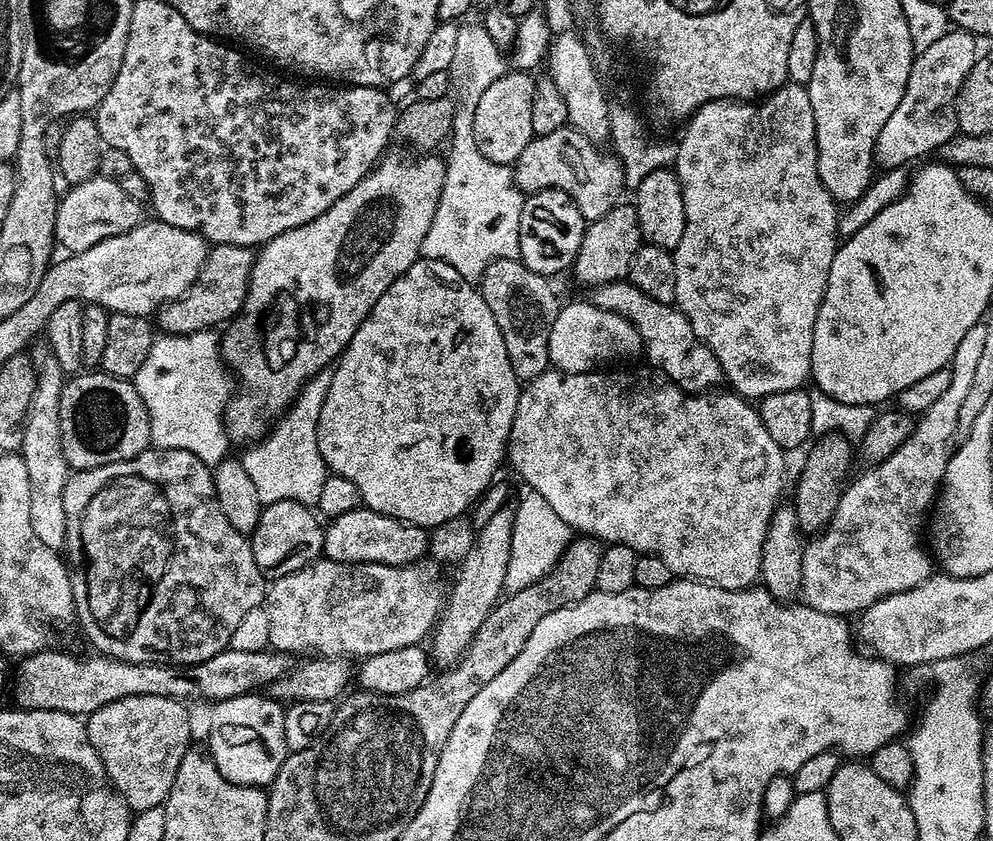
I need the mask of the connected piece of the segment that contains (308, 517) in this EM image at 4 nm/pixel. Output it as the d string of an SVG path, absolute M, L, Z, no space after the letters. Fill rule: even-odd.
M289 500L264 505L258 518L258 526L250 533L250 539L254 562L258 562L258 570L269 581L294 574L294 570L302 570L302 566L321 559L324 550L321 517L309 505Z

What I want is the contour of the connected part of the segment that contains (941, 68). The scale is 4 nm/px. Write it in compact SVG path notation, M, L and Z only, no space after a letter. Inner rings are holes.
M949 30L938 42L915 53L902 102L898 102L898 110L886 118L874 145L874 160L881 169L911 165L911 160L935 148L936 151L943 149L957 135L956 99L962 82L966 82L970 70L976 65L976 44L977 37L971 32Z

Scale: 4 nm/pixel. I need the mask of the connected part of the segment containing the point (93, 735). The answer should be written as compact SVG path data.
M127 696L94 710L86 717L90 746L94 746L102 758L109 782L133 813L161 807L170 794L170 786L174 786L174 774L178 774L182 754L186 754L193 743L192 716L184 708L187 707L181 701L169 696Z

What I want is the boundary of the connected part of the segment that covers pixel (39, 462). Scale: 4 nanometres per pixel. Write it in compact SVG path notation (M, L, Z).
M45 355L45 360L39 361L36 368L36 389L30 402L22 444L18 451L30 474L30 523L34 526L34 534L38 534L38 539L44 545L57 550L63 549L64 539L70 536L64 505L64 487L70 469L66 462L66 454L62 454L62 430L58 418L58 406L65 379L66 374L52 355Z

